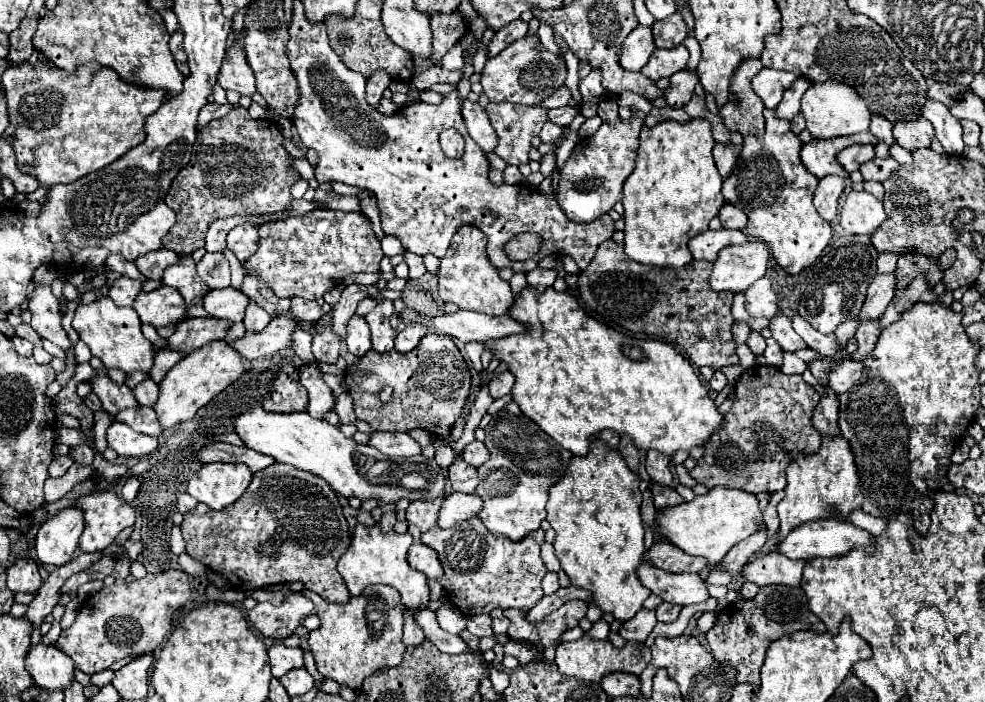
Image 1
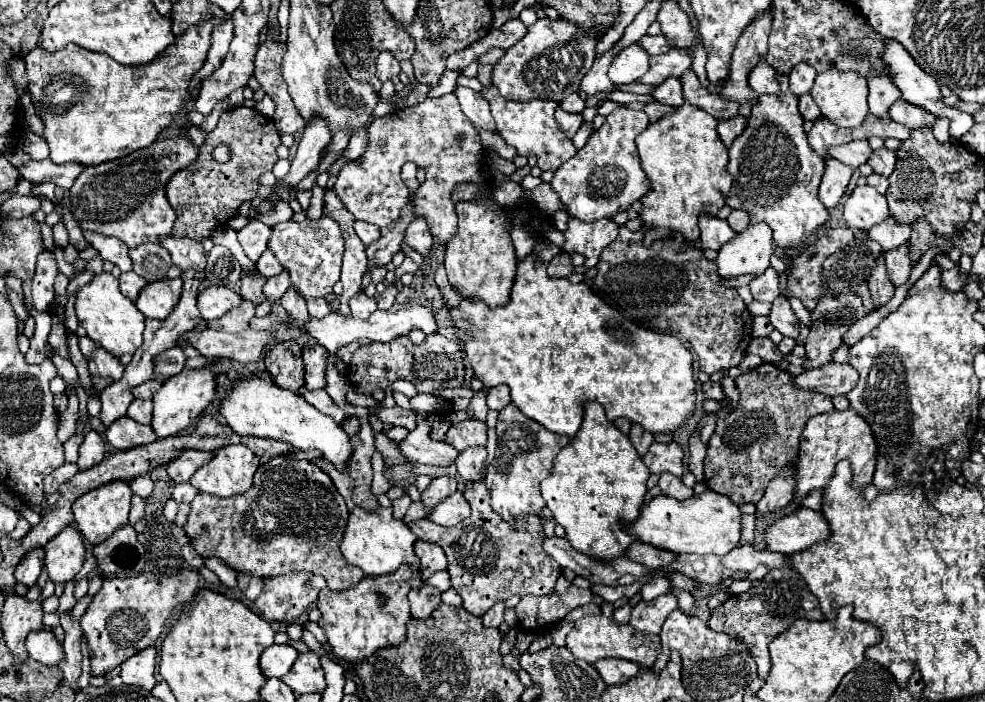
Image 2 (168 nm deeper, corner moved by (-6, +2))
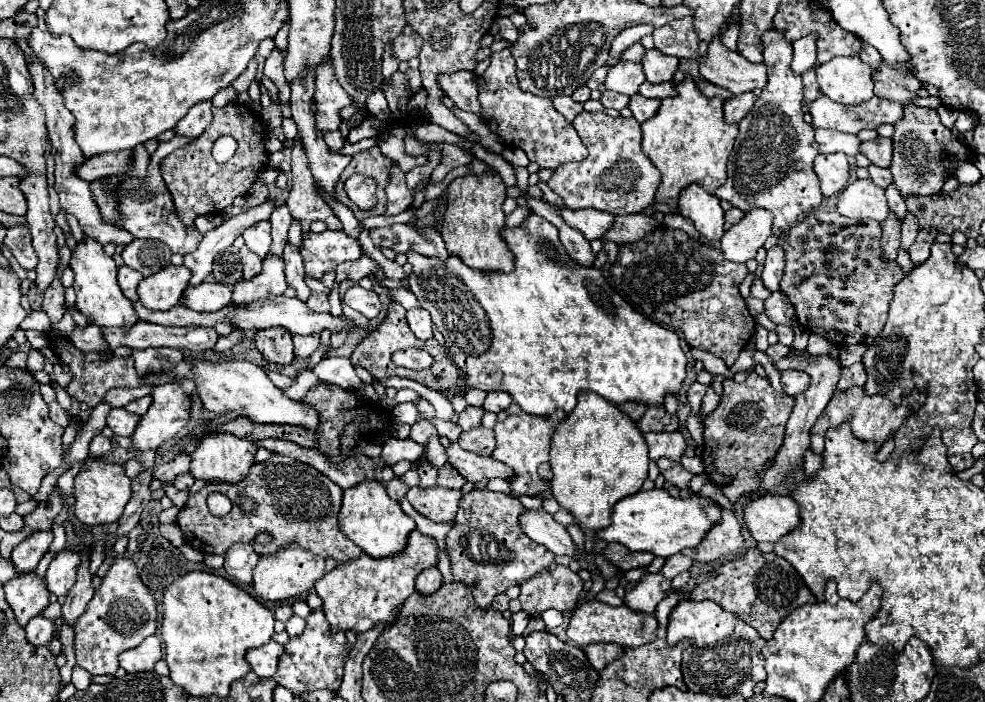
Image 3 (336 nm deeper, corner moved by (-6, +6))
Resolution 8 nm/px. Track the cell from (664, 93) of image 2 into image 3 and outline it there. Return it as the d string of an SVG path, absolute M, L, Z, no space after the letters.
M644 81L640 87L640 95L650 97L650 99L666 99L666 97L676 95L676 91L674 91L674 83L670 83L670 81L660 83L660 85L652 85L652 83Z

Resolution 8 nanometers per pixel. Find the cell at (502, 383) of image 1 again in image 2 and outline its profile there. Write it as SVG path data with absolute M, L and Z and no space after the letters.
M496 385L496 387L492 387L488 391L486 399L488 399L488 407L490 409L500 411L500 409L504 409L510 403L510 389L506 385Z

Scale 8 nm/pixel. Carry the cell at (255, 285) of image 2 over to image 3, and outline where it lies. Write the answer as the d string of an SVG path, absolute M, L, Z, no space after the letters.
M242 247L240 249L240 259L242 259L242 265L244 265L244 279L250 279L250 277L258 275L258 271L262 267L262 257L252 253L248 247Z

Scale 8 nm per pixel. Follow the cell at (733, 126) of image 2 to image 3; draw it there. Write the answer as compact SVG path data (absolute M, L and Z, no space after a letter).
M742 93L742 95L736 95L736 97L728 99L724 103L724 119L728 123L738 123L752 109L754 101L756 101L754 93Z

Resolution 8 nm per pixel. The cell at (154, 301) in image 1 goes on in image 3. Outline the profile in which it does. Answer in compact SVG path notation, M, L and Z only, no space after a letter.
M170 265L150 277L144 277L138 285L140 303L144 303L144 307L154 311L172 309L182 299L182 293L188 287L190 277L192 277L192 271L184 265L180 267Z

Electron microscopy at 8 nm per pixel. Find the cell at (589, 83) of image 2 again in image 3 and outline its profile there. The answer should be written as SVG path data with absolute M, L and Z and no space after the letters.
M634 25L634 27L624 29L624 31L614 39L614 43L612 43L608 65L612 67L612 65L618 61L618 57L622 55L622 51L624 51L626 47L630 47L630 45L636 43L636 41L640 41L644 35L650 35L652 31L654 31L654 27L648 27L648 25Z

